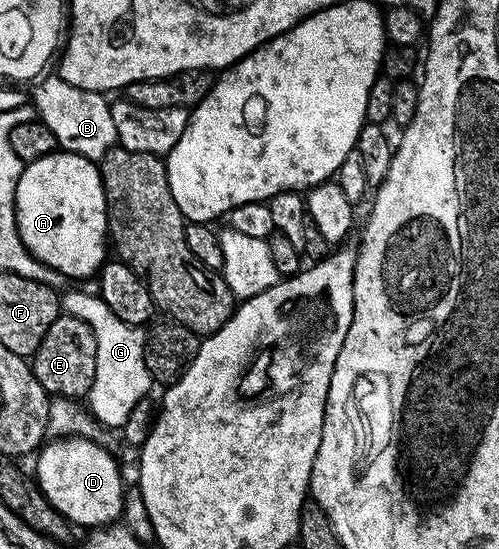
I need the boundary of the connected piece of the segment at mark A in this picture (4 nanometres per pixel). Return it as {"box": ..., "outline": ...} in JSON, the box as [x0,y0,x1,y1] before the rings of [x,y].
{"box":[16,153,109,279],"outline":[[[70,153],[46,155],[26,164],[17,181],[16,223],[21,241],[44,268],[52,267],[71,279],[98,276],[109,255],[107,205],[101,201],[98,166]]]}

